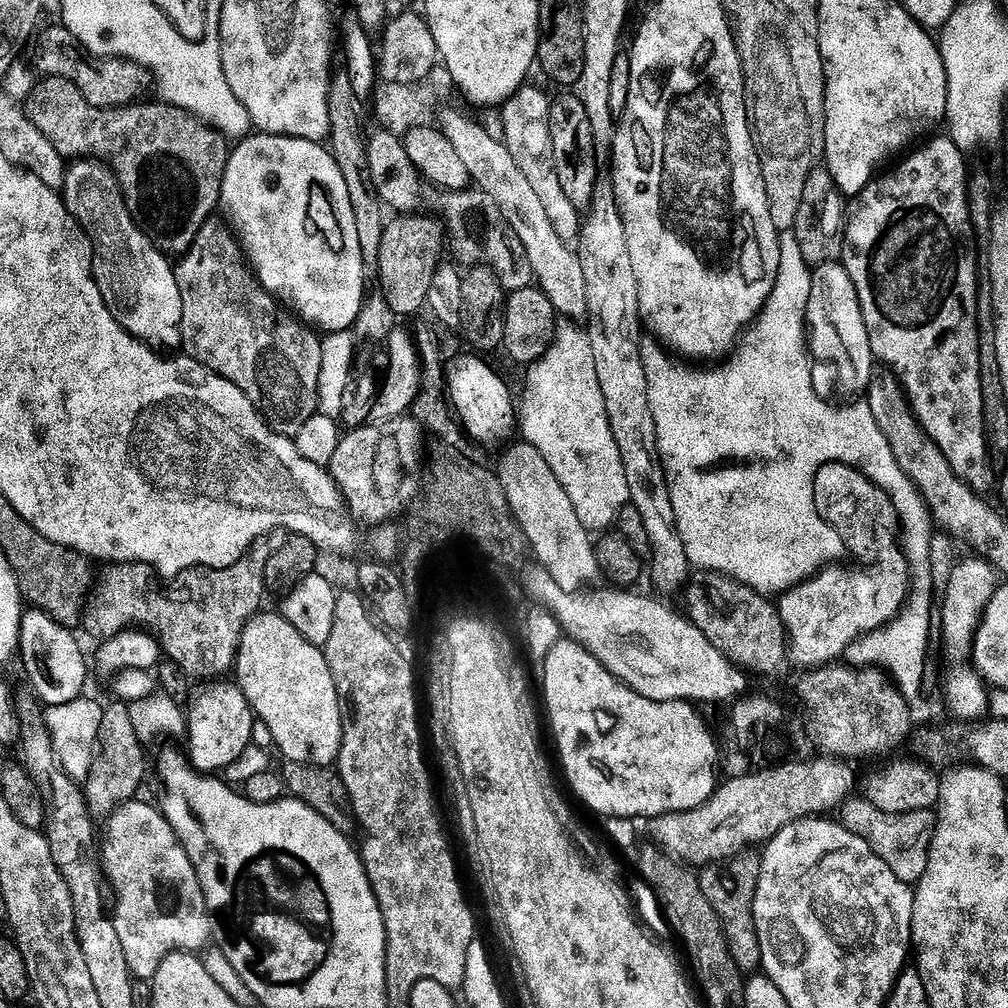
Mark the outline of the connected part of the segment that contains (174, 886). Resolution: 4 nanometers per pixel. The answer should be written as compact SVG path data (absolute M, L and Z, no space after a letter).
M138 801L122 804L107 819L100 866L118 898L112 921L125 964L135 979L146 982L155 977L166 956L176 951L199 952L210 938L212 924L196 868L181 837L166 816Z

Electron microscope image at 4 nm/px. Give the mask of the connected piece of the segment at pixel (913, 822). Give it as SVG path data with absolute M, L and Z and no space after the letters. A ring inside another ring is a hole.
M866 798L860 800L849 799L843 805L842 817L843 823L848 831L854 835L860 836L867 844L874 842L874 854L881 857L896 872L896 875L908 882L919 881L920 875L926 870L928 865L927 851L923 850L924 841L927 839L930 823L932 820L931 813L927 812L907 812L899 816L884 812L874 814L874 805ZM924 839L923 842L921 842Z

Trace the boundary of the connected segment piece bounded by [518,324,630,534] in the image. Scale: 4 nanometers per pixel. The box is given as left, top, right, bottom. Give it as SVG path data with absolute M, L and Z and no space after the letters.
M564 324L554 332L553 343L539 360L531 365L528 372L528 389L524 392L524 405L518 408L518 428L524 431L523 439L537 448L550 470L556 475L573 504L573 510L581 526L589 533L603 533L617 523L621 509L630 500L628 483L618 450L618 442L612 433L606 402L598 386L595 360L588 345L588 333L583 327L575 328Z

